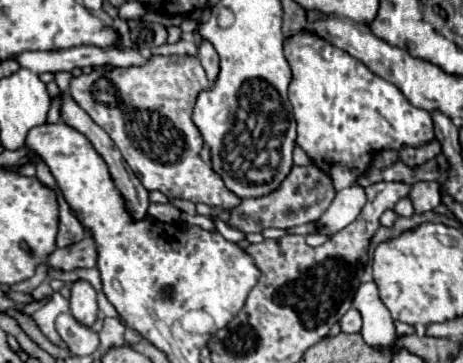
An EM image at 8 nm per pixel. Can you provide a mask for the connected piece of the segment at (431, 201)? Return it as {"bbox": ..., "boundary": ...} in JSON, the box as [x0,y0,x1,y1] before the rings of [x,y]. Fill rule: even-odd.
{"bbox":[409,183,441,213],"boundary":[[[415,183],[411,193],[409,193],[409,199],[413,201],[413,207],[415,207],[415,213],[425,213],[425,211],[431,211],[435,209],[439,203],[441,203],[441,191],[439,191],[441,183]]]}

